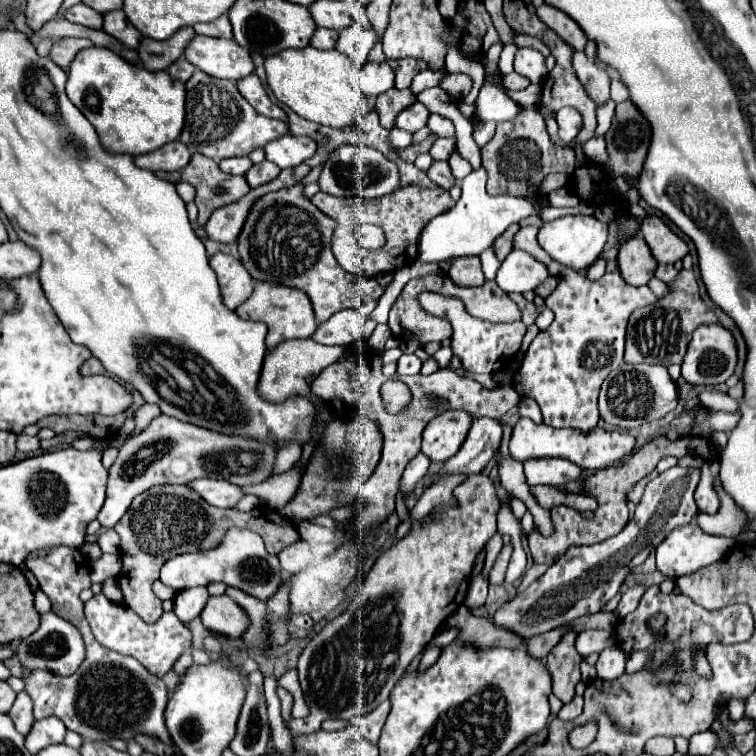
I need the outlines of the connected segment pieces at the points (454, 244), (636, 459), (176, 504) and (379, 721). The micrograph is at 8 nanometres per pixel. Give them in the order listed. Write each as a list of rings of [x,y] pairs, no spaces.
[[[480,165],[478,169],[474,169],[464,181],[462,181],[462,197],[460,201],[446,213],[438,215],[434,221],[430,221],[424,231],[422,231],[422,237],[420,237],[420,247],[418,247],[418,259],[422,263],[438,263],[438,261],[446,261],[446,259],[452,259],[452,257],[462,257],[462,255],[478,255],[482,253],[484,249],[488,249],[494,239],[498,239],[506,229],[508,225],[512,223],[518,223],[530,215],[540,215],[544,211],[544,207],[548,205],[540,205],[540,203],[532,203],[532,201],[526,201],[526,199],[520,199],[520,197],[512,197],[512,195],[488,195],[484,185],[488,178],[486,169]]]
[[[658,437],[652,443],[646,443],[642,447],[638,447],[624,463],[616,465],[616,467],[608,467],[602,471],[596,471],[594,475],[590,475],[588,479],[582,481],[582,493],[594,497],[598,501],[598,509],[594,511],[592,519],[582,517],[576,509],[566,507],[566,505],[556,505],[550,509],[550,517],[554,523],[554,533],[550,537],[540,535],[540,531],[534,527],[534,531],[528,535],[528,543],[530,543],[530,551],[534,557],[534,563],[546,563],[552,565],[556,563],[566,549],[570,547],[584,547],[584,545],[592,545],[592,543],[600,543],[604,539],[610,539],[612,535],[620,533],[624,529],[624,525],[628,523],[630,515],[628,515],[628,505],[626,505],[626,495],[630,493],[630,489],[646,475],[650,475],[656,467],[656,463],[664,457],[684,457],[684,455],[698,455],[702,459],[712,459],[714,461],[720,457],[718,447],[712,449],[710,439],[702,439],[702,437],[678,437],[676,441],[670,441],[668,437]]]
[[[160,485],[136,497],[116,525],[116,531],[122,539],[122,573],[118,575],[118,585],[124,593],[126,607],[130,607],[146,623],[158,621],[162,615],[162,601],[152,593],[152,583],[158,579],[160,567],[174,555],[216,547],[228,527],[244,527],[258,533],[264,539],[270,555],[278,555],[284,547],[300,539],[292,521],[282,517],[278,511],[264,507],[264,515],[256,517],[252,513],[238,513],[234,509],[218,509],[208,505],[200,495],[184,485]]]
[[[384,701],[380,703],[374,711],[370,713],[362,713],[362,715],[356,715],[350,723],[354,723],[356,727],[362,727],[362,735],[372,741],[374,745],[378,745],[378,739],[380,739],[380,731],[384,727],[384,721],[390,713],[390,703]]]

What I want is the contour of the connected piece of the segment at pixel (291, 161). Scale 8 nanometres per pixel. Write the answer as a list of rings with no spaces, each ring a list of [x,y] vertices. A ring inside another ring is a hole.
[[[284,135],[264,147],[266,159],[276,163],[280,169],[296,167],[316,153],[316,143],[310,137]]]

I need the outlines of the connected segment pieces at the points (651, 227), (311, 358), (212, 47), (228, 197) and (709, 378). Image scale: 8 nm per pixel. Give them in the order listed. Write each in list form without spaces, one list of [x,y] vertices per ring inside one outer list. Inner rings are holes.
[[[644,217],[640,233],[648,243],[654,259],[662,265],[674,265],[688,253],[688,245],[670,231],[670,227],[660,217]]]
[[[312,339],[282,341],[280,345],[276,345],[276,349],[266,353],[262,377],[260,377],[260,383],[258,383],[258,391],[266,401],[284,401],[284,399],[288,399],[292,395],[306,395],[306,397],[316,401],[318,417],[322,421],[330,421],[330,413],[326,411],[324,401],[314,397],[308,387],[310,387],[310,379],[314,379],[314,373],[320,373],[328,365],[342,359],[344,353],[346,353],[346,347],[328,347],[328,345],[320,345],[320,343],[312,341]]]
[[[196,35],[184,51],[184,57],[200,71],[216,79],[238,81],[254,73],[250,51],[240,47],[234,39]]]
[[[200,153],[192,155],[190,163],[188,163],[184,169],[172,171],[172,173],[168,173],[168,171],[158,171],[156,175],[162,177],[162,179],[168,179],[168,181],[172,181],[172,183],[186,181],[186,183],[194,185],[194,189],[196,189],[196,199],[194,199],[194,203],[198,205],[198,223],[200,223],[202,227],[206,225],[206,221],[208,221],[208,217],[212,215],[214,209],[224,207],[224,205],[230,205],[230,203],[236,203],[238,199],[242,199],[242,197],[250,191],[250,185],[246,183],[244,177],[236,177],[236,175],[226,175],[226,173],[222,173],[216,161],[212,161],[212,159],[208,159],[208,157],[200,155]]]
[[[700,325],[692,341],[688,343],[688,351],[682,361],[682,377],[690,385],[718,385],[724,383],[736,367],[736,343],[730,331],[726,331],[722,325]]]

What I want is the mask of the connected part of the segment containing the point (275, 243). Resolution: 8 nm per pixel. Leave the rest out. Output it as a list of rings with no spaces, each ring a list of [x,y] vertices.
[[[298,183],[292,189],[268,193],[254,203],[238,237],[240,261],[256,281],[270,281],[302,289],[314,305],[318,323],[324,323],[336,311],[348,307],[368,311],[370,315],[382,297],[384,287],[380,287],[376,279],[356,277],[338,265],[330,249],[336,223],[316,209],[312,201],[302,195],[302,189],[304,187]]]

